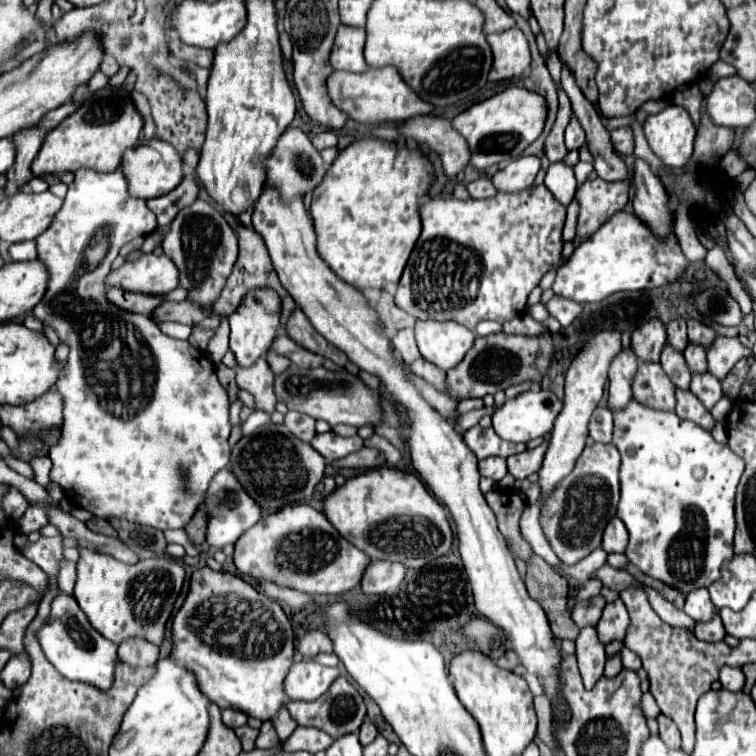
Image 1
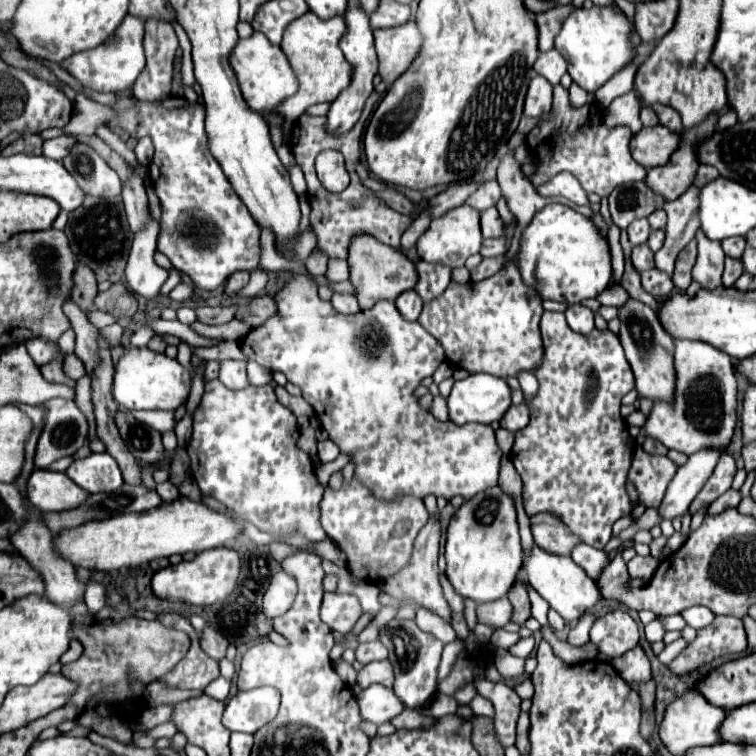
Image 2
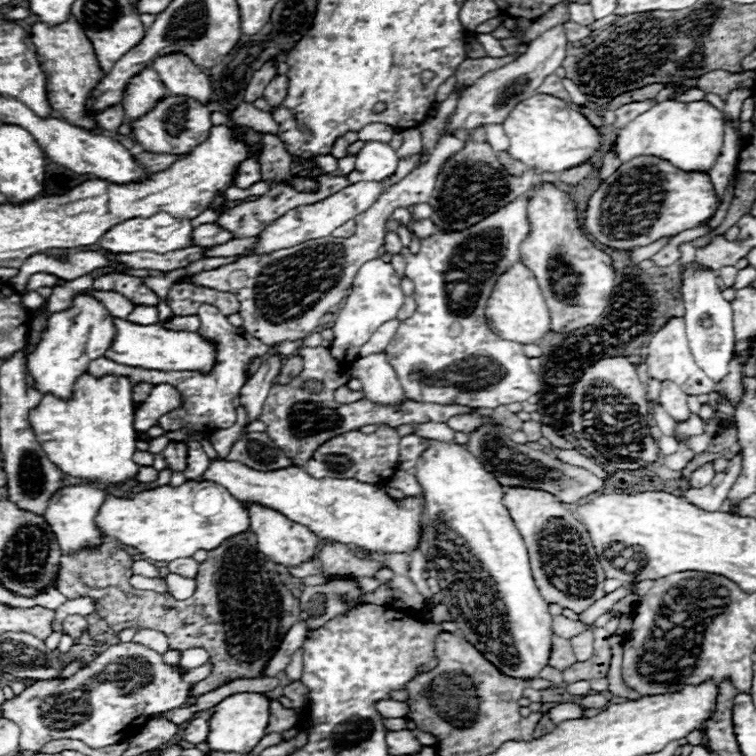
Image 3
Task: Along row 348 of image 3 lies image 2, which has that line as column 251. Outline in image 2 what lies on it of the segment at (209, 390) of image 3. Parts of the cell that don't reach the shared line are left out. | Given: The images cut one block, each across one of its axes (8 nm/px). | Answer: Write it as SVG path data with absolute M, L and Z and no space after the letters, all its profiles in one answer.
M122 96L114 108L120 112L120 116L110 122L112 126L122 126L132 138L150 136L154 142L154 158L148 164L148 176L162 206L158 252L166 254L176 270L186 272L198 288L220 288L232 272L256 268L260 256L260 226L232 190L228 178L220 170L220 164L208 152L204 106L200 102L188 102L182 96L170 96L162 102L140 102L136 98Z

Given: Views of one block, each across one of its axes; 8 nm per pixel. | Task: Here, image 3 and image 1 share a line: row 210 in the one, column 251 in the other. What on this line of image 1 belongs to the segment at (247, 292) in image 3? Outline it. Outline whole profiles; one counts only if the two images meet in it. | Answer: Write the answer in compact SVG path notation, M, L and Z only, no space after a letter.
M266 360L254 362L248 368L236 368L236 382L242 390L248 390L256 398L256 408L264 412L274 412L276 396L274 396L274 374Z

